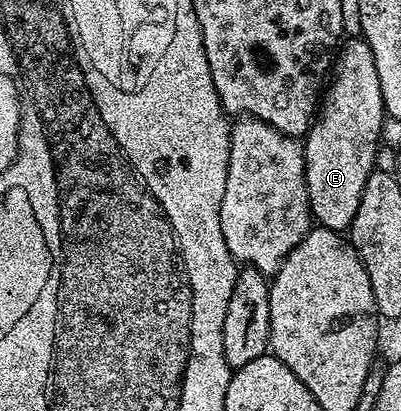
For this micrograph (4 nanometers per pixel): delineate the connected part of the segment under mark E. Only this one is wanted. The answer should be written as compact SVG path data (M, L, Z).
M362 36L344 40L337 50L333 76L303 145L307 194L316 226L350 230L353 215L357 215L361 203L361 191L365 191L369 175L377 169L375 156L379 153L383 121L381 83L377 79L377 63L373 63L373 51Z

